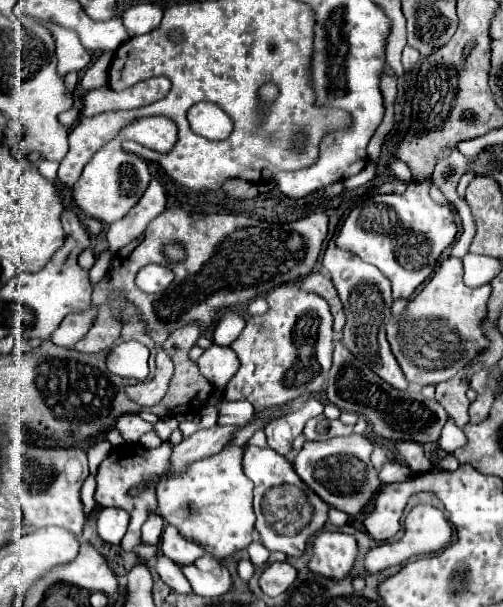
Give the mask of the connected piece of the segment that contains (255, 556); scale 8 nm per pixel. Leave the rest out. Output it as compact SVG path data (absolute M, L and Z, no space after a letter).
M254 540L254 542L246 548L246 552L248 552L248 558L250 558L250 562L252 562L254 566L262 566L262 564L268 560L268 556L270 556L270 552L264 548L264 544L260 544L260 540Z

